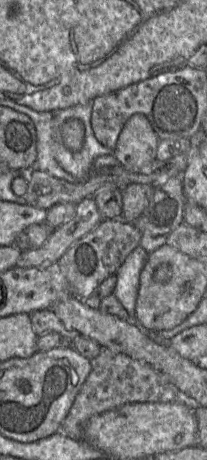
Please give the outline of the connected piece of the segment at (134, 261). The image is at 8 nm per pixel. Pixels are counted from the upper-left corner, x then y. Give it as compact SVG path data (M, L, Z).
M141 245L137 246L115 273L117 281L113 294L126 309L129 319L133 319L135 313L140 273L148 255L149 253Z

